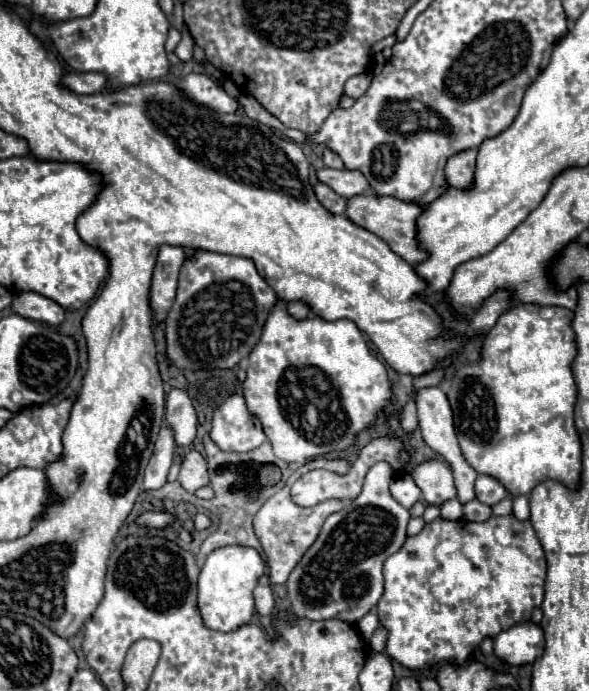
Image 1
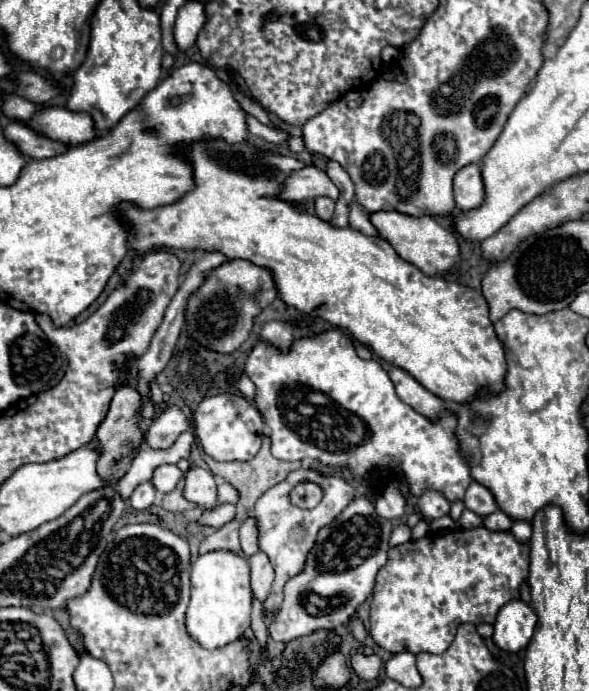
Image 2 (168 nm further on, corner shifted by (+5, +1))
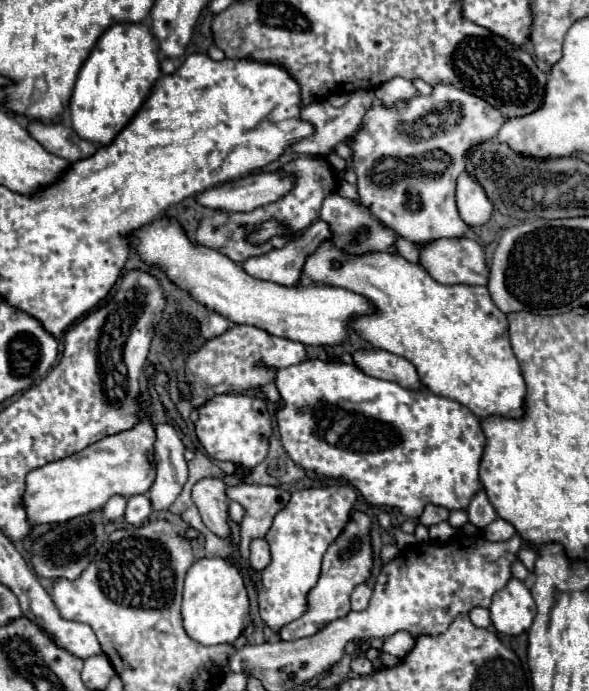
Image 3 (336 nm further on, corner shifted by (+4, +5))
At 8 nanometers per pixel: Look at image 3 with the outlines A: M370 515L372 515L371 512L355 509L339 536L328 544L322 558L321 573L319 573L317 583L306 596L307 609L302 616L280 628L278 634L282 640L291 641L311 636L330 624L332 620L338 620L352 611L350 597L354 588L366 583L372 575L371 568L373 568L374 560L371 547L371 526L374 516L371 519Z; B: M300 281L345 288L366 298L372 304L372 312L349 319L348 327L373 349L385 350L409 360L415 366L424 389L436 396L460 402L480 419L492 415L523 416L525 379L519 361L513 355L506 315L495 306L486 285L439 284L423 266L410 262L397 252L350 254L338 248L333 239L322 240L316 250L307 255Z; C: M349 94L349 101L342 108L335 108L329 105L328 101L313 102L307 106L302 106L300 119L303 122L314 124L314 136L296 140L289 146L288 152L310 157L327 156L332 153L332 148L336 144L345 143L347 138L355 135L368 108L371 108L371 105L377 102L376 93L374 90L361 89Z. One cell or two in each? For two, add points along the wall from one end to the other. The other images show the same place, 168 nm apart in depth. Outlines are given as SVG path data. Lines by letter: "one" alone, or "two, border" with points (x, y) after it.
A: one
B: one
C: one

